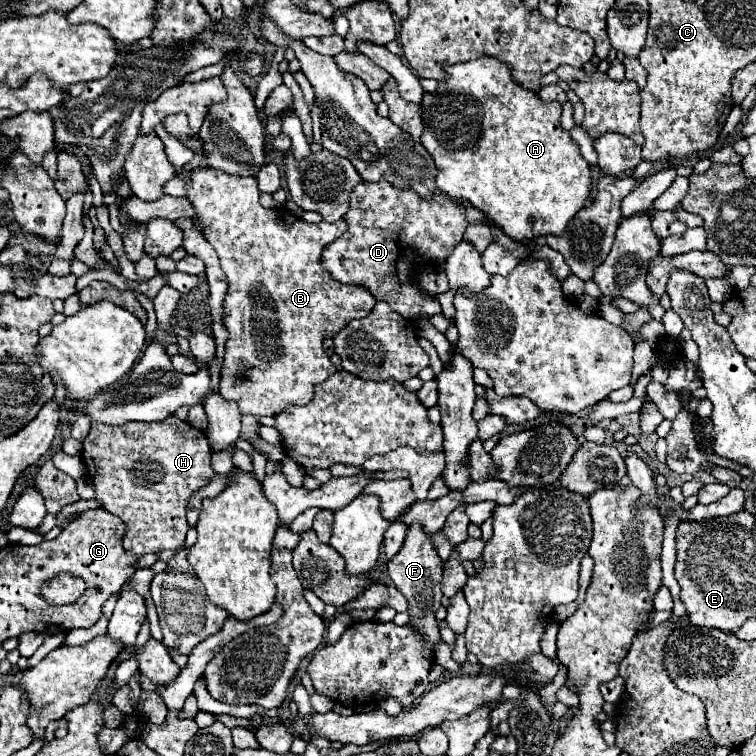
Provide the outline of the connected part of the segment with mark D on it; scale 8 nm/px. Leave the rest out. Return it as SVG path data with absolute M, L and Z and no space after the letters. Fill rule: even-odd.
M360 181L350 195L350 209L344 215L344 221L348 225L346 233L342 237L338 237L336 241L332 241L328 247L324 247L320 263L324 267L324 271L338 283L342 285L358 285L358 287L366 287L376 301L386 301L390 303L392 311L404 315L404 319L408 321L416 321L422 317L430 317L430 315L438 315L442 313L442 307L438 303L438 299L428 297L424 293L424 289L420 289L418 285L418 275L416 273L406 273L408 271L408 263L406 259L417 263L440 263L444 261L452 249L462 241L462 235L468 227L466 221L466 209L462 203L452 201L448 195L444 193L434 193L430 199L424 199L420 195L416 195L414 191L408 189L398 189L392 187L392 183L388 181L376 181L376 183L366 183Z

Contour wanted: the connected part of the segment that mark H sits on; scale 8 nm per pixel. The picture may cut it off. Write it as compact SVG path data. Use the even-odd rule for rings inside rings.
M178 419L160 423L126 423L122 427L92 423L92 429L84 439L82 451L88 477L96 487L96 497L104 503L104 509L108 509L112 515L120 517L128 525L128 531L124 535L124 549L136 555L160 553L164 549L180 549L184 545L188 533L188 499L194 491L198 491L214 477L210 457L212 451L204 433L190 423Z

